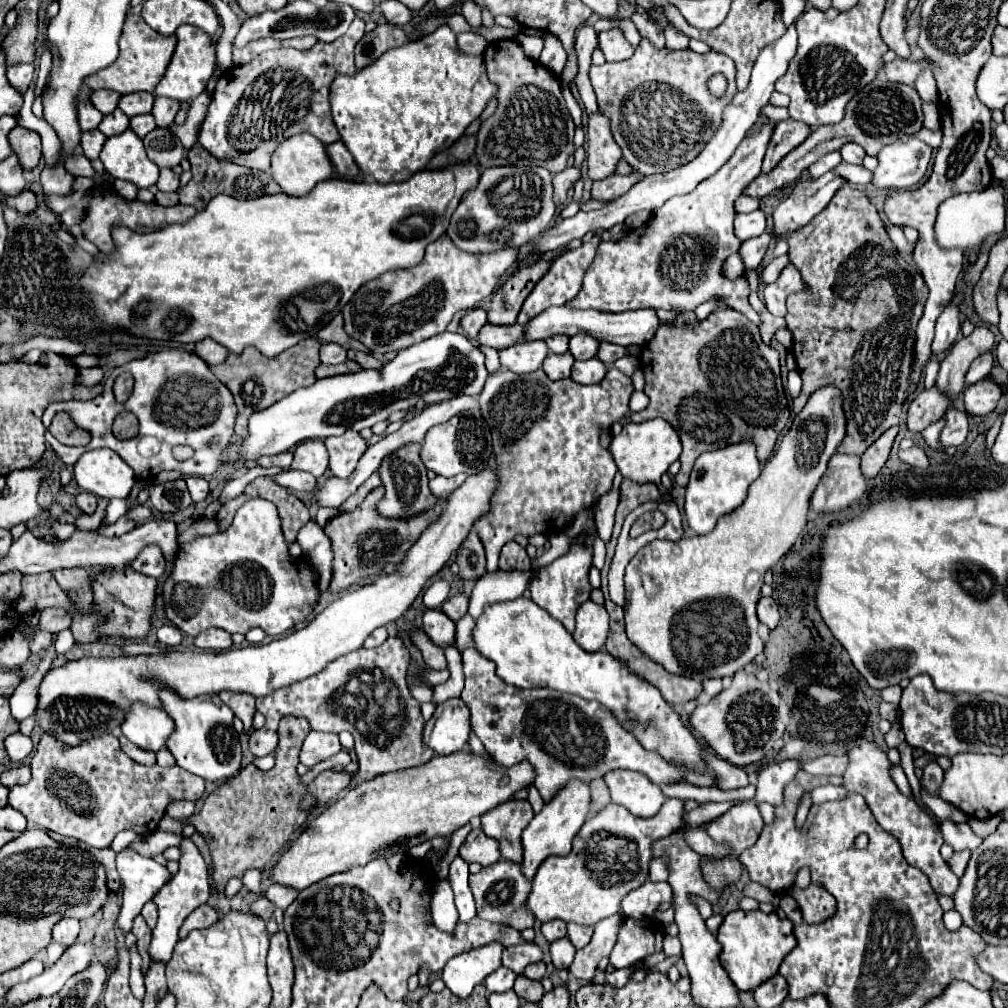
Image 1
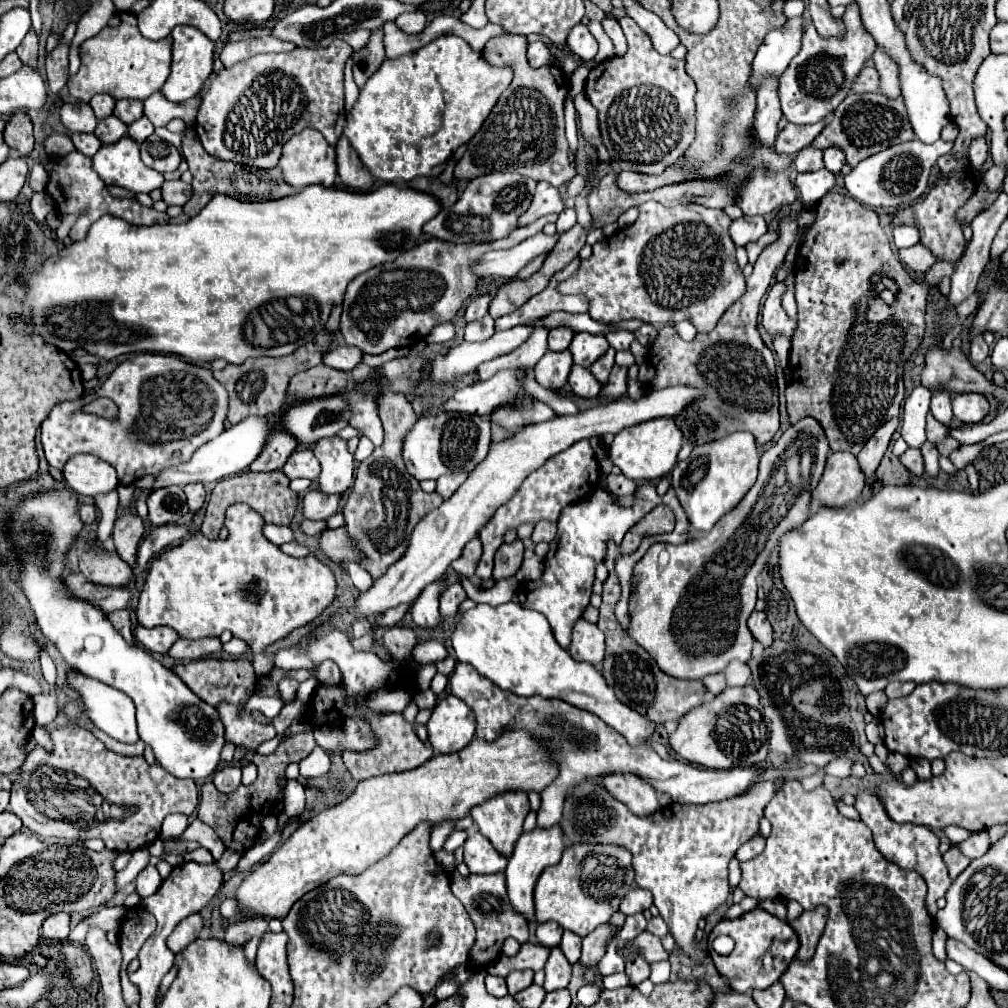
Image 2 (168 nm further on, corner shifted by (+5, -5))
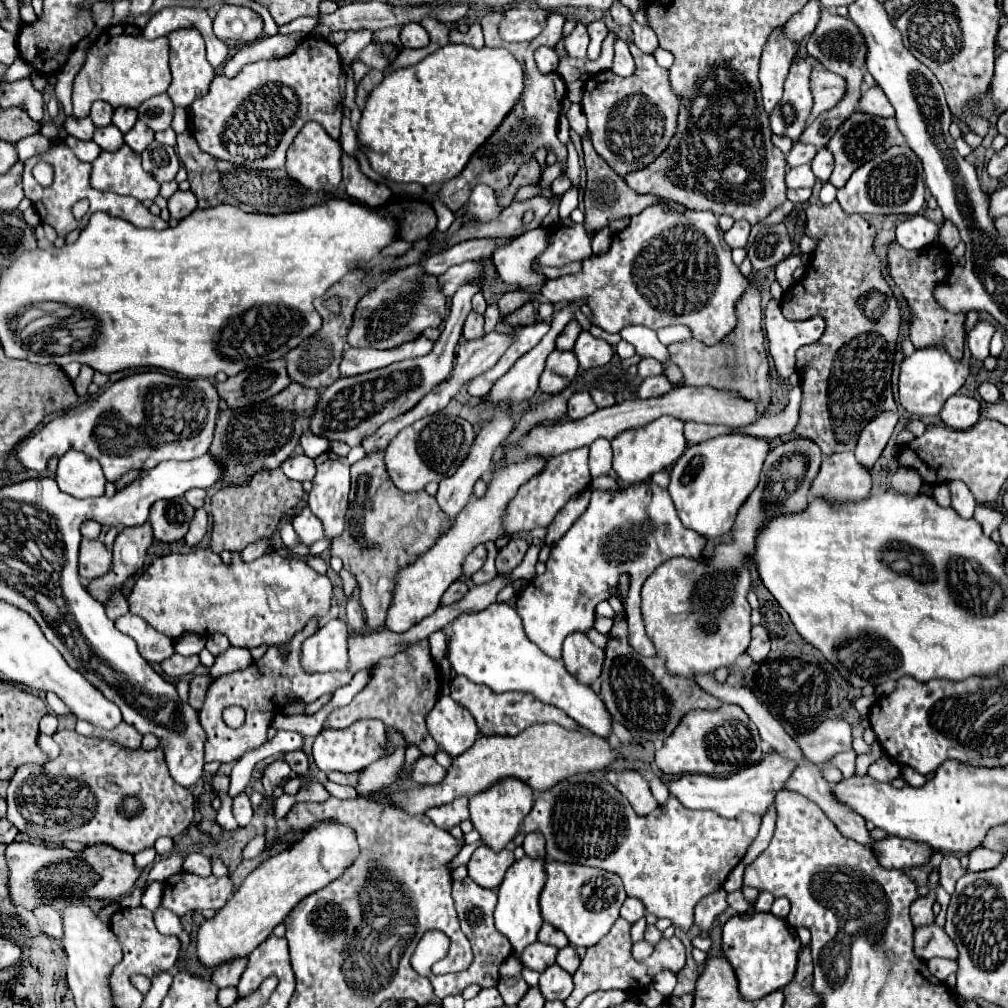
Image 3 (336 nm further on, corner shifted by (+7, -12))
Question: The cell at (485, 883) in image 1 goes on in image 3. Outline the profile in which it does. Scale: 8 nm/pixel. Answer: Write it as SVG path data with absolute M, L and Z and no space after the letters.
M464 878L462 882L454 882L452 886L452 898L456 902L456 912L460 920L460 928L466 934L466 938L472 944L474 950L474 962L468 970L458 972L458 974L446 974L446 976L432 976L432 986L434 994L442 1000L446 996L462 994L464 986L468 984L478 984L480 988L492 988L500 980L500 964L512 954L510 942L494 928L494 918L492 912L496 908L496 892L480 888L472 878Z

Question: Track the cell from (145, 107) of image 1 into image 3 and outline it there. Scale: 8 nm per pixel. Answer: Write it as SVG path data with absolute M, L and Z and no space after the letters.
M116 108L114 110L114 116L112 116L112 124L122 130L122 132L128 132L132 130L132 126L136 124L136 110L134 108Z

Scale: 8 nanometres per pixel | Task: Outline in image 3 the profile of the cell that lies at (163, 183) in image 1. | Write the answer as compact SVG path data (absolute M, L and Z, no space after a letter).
M178 190L178 192L174 192L170 196L168 210L170 210L170 216L174 220L182 220L182 218L186 218L188 214L192 214L196 210L196 204L198 204L198 200L196 200L196 196L192 192Z

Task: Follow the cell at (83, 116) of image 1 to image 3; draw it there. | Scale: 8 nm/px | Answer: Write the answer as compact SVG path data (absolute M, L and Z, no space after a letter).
M66 118L64 120L64 128L70 136L78 138L78 140L92 140L92 134L96 130L96 126L90 122L90 118Z

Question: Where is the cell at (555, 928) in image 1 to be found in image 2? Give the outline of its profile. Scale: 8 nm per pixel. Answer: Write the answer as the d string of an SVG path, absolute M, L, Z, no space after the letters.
M540 923L536 929L536 937L544 947L558 947L564 929L558 923Z

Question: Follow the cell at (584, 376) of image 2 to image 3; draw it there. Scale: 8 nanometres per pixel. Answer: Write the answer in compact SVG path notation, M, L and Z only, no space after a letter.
M578 392L568 400L568 418L570 420L580 420L592 412L596 412L596 404L592 402L588 392Z

